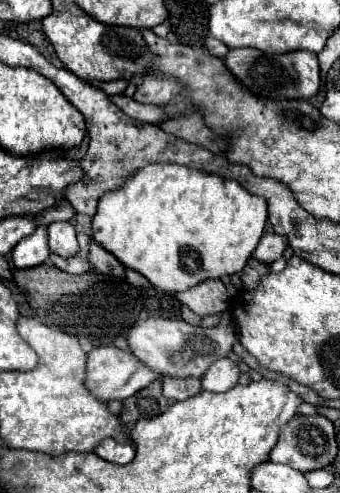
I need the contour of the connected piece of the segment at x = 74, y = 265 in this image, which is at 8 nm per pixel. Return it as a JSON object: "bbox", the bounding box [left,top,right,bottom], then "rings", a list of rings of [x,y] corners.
{"bbox":[50,234,92,274],"rings":[[[78,234],[78,242],[80,242],[80,254],[76,254],[76,256],[72,256],[72,258],[62,258],[62,256],[58,256],[58,254],[50,254],[50,262],[56,266],[56,268],[60,268],[60,270],[64,270],[64,272],[68,272],[68,274],[80,274],[80,272],[90,272],[92,270],[92,266],[90,266],[90,262],[88,262],[88,234]]]}

